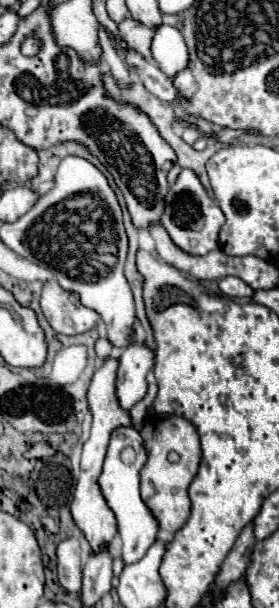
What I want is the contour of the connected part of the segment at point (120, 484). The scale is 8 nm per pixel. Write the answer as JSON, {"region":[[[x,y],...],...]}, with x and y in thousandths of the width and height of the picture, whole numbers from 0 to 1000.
{"region":[[[480,699],[423,702],[401,709],[351,798],[380,821],[380,831],[401,837],[416,850],[423,877],[437,883],[437,919],[452,929],[509,919],[516,906],[530,906],[530,900],[559,890],[559,880],[566,880],[566,854],[502,817],[502,771],[516,768],[523,755],[530,755],[530,745],[516,735],[516,722]]]}

